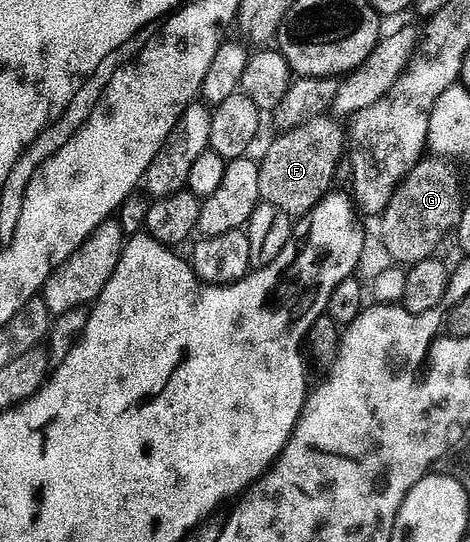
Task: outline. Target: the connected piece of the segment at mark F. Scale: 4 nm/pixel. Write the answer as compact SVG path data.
M322 115L294 129L286 129L280 136L259 161L261 200L273 204L292 219L304 219L330 196L332 189L329 188L337 177L341 156L344 158L347 153L347 129L336 116Z

